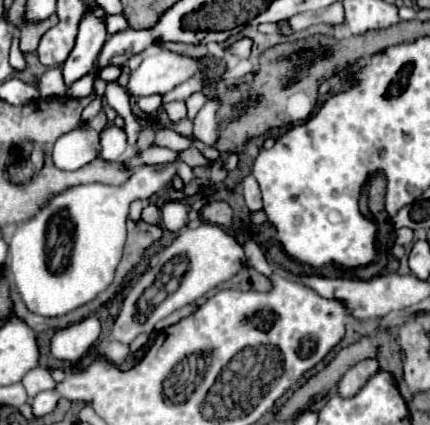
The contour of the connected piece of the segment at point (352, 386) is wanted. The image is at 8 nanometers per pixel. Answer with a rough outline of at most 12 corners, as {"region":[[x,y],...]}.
{"region":[[376,358],[352,366],[338,382],[342,398],[354,396],[378,372]]}

